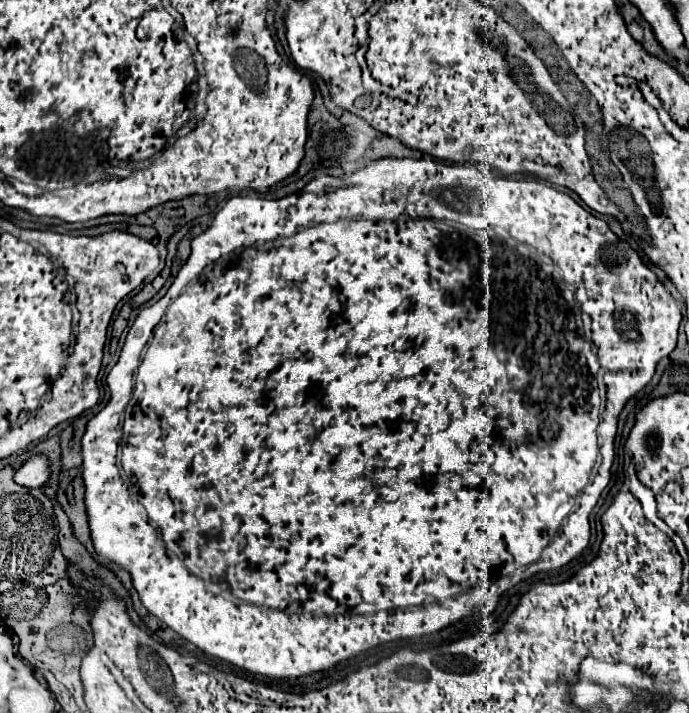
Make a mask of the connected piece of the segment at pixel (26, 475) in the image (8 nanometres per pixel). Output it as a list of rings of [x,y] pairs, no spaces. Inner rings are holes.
[[[33,456],[29,458],[19,472],[15,474],[15,482],[29,486],[29,488],[39,488],[49,480],[49,464],[45,456]]]

